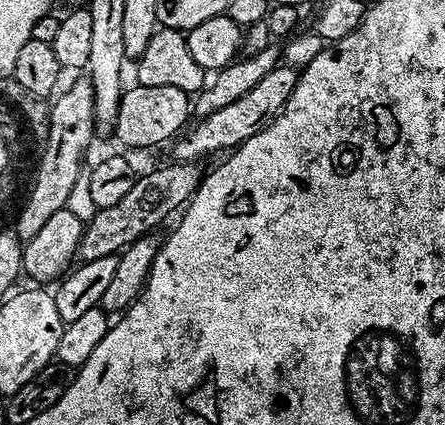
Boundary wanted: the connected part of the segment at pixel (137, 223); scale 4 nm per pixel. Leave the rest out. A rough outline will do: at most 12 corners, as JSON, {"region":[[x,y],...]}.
{"region":[[200,164],[140,174],[85,223],[77,255],[118,256],[199,188]]}

